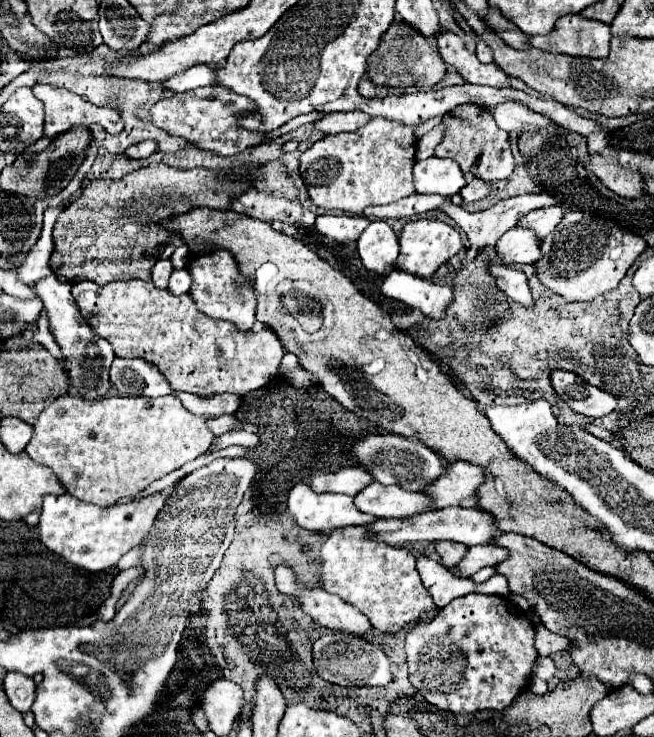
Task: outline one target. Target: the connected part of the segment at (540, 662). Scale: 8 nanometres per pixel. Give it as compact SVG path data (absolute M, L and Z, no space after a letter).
M538 657L534 663L534 671L532 671L532 679L542 679L542 681L550 681L556 675L556 663L552 661L552 657Z

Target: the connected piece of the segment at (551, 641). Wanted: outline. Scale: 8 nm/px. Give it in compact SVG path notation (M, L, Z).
M536 623L534 627L536 627L536 649L538 649L540 655L554 655L554 653L566 651L566 647L570 647L568 639L554 635L546 627L542 627L540 623Z

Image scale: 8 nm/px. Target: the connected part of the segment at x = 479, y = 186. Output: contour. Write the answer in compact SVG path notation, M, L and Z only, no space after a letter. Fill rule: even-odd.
M480 179L470 181L470 183L460 191L460 195L462 195L464 203L480 201L480 199L484 199L488 193L490 193L490 185L488 185L486 181L480 181Z

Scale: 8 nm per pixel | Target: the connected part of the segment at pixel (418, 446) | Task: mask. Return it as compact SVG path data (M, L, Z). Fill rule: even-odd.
M384 433L384 435L368 435L364 439L358 439L350 451L354 459L366 467L372 475L374 481L382 485L398 485L406 491L424 491L426 485L434 483L442 475L448 473L448 463L440 455L436 455L432 449L428 449L424 443L410 441L406 437L394 435L394 433ZM370 447L376 447L376 455L370 455Z

